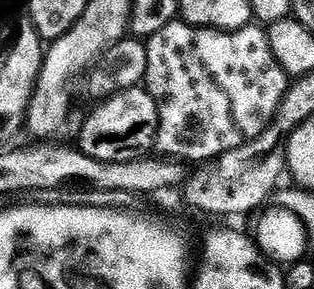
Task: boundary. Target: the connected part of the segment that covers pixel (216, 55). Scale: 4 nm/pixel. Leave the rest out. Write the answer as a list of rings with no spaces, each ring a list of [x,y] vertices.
[[[170,21],[161,31],[146,38],[147,76],[145,88],[157,103],[159,130],[155,149],[164,158],[180,162],[212,162],[237,147],[255,141],[271,124],[289,88],[287,73],[269,47],[267,30],[258,23],[244,29],[203,29],[188,21]]]

